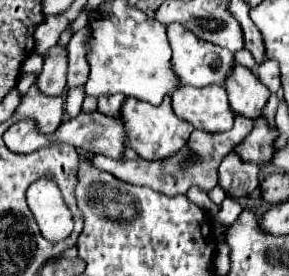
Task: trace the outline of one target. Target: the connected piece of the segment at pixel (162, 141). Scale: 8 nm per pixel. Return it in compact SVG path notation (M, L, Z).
M166 96L160 106L152 106L136 98L126 98L120 114L124 118L122 122L124 122L124 132L126 132L126 146L132 148L140 158L146 158L146 160L160 160L160 158L174 154L186 144L190 132L194 130L194 126L180 120L172 112L170 96Z

